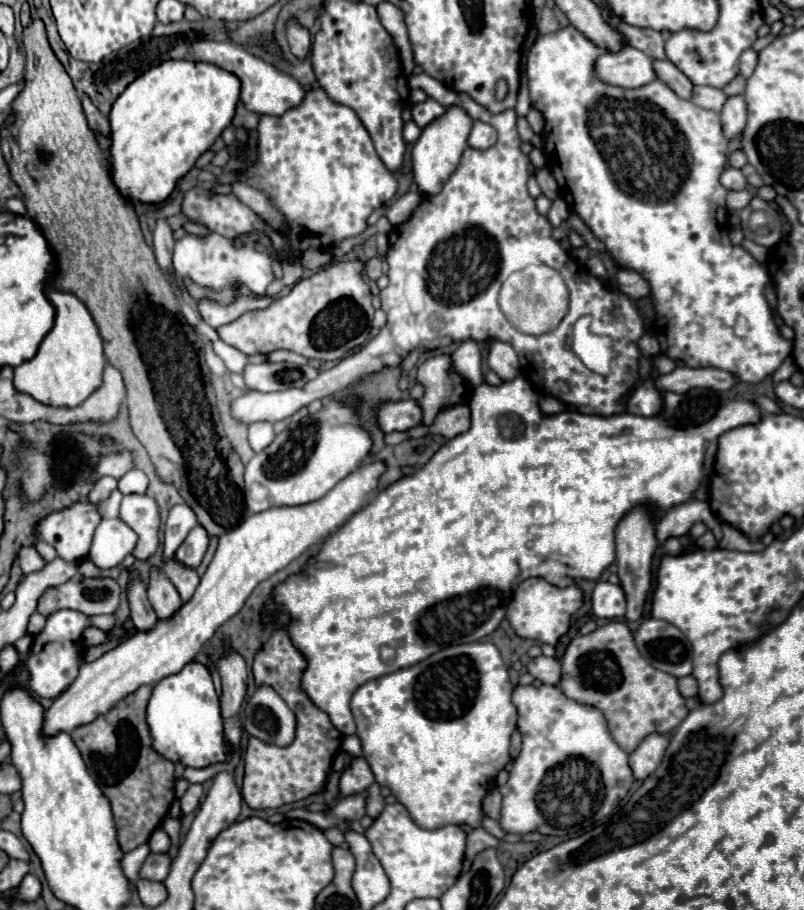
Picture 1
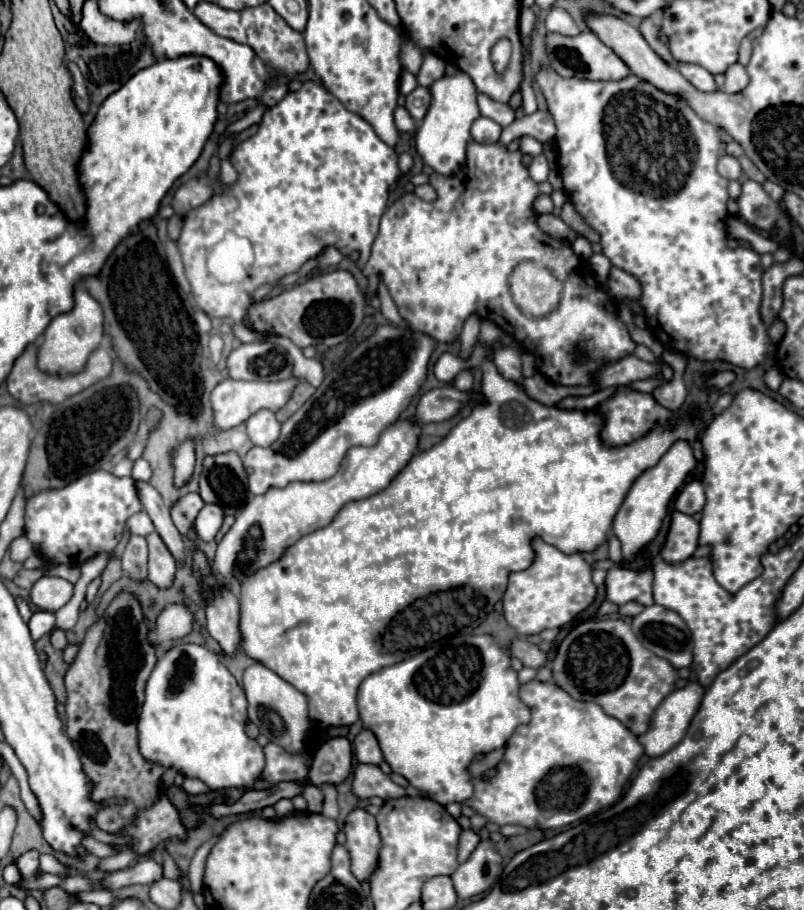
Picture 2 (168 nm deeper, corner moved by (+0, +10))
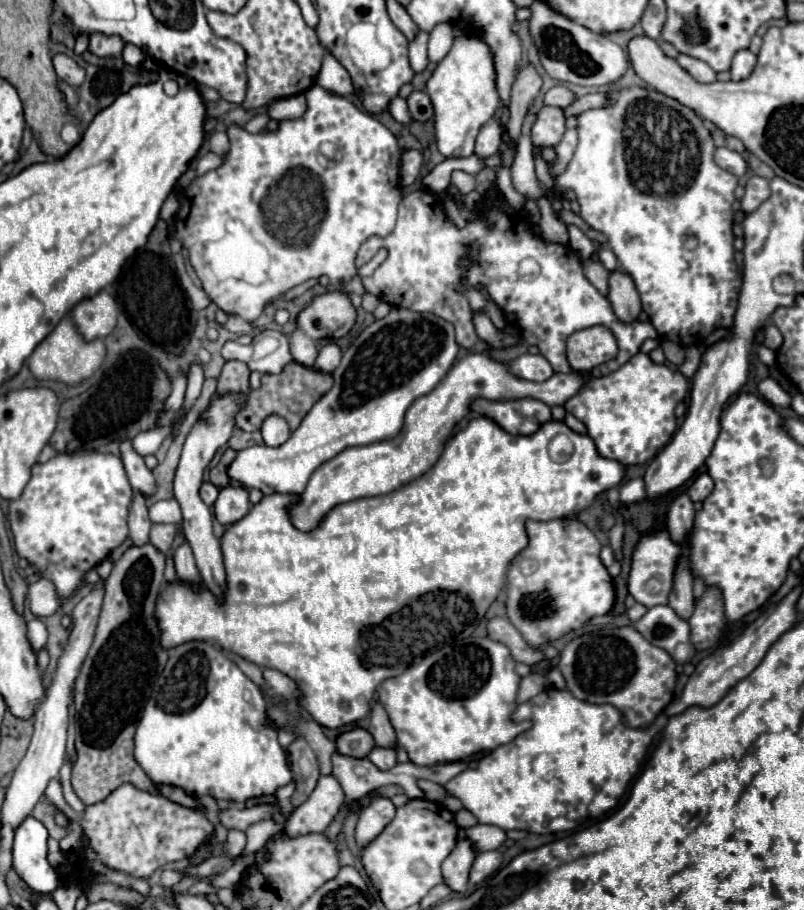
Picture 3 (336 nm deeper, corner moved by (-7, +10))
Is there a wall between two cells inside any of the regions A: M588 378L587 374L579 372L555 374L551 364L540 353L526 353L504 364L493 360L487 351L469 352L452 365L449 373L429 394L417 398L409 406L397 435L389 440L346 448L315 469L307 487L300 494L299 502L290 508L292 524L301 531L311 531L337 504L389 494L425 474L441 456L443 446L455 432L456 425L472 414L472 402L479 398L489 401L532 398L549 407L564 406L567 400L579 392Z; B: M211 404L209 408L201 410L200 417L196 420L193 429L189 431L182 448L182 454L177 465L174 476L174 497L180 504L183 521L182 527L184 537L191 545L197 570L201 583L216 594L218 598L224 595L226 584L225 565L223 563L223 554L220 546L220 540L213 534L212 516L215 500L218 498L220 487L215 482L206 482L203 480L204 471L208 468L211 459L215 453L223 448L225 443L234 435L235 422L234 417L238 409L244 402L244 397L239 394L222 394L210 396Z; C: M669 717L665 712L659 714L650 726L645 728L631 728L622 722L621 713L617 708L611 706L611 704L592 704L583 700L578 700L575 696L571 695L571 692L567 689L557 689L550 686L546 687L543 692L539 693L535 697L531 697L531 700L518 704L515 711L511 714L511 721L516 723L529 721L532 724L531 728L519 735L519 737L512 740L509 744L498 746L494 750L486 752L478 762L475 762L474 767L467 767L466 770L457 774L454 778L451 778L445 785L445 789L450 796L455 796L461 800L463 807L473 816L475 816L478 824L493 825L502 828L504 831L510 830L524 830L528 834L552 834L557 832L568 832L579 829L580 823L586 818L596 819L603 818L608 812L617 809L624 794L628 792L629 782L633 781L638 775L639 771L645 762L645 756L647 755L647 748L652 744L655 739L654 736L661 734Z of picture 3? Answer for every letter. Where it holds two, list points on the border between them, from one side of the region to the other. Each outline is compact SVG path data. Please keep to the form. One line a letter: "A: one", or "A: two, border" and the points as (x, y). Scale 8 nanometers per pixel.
A: two, border (508, 364), (509, 369), (513, 373), (520, 378), (530, 381), (544, 381), (555, 374)
B: two, border (203, 480), (200, 483), (199, 495), (202, 501), (211, 509)
C: one

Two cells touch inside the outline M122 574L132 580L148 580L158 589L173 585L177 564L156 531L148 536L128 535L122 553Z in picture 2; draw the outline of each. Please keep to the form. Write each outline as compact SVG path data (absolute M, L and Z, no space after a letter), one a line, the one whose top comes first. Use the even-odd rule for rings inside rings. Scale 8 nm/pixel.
M156 531L145 537L149 560L148 580L158 589L166 590L173 585L177 564Z
M128 535L121 559L122 574L126 574L132 580L146 580L149 553L145 537Z

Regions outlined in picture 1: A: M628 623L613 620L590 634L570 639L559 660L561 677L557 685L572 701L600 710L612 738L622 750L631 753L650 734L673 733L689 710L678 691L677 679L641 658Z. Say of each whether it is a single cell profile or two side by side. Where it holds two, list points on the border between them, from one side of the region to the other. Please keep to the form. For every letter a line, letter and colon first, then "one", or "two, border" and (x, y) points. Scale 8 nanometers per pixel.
A: one

